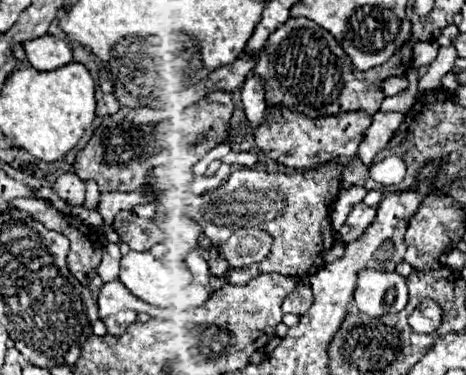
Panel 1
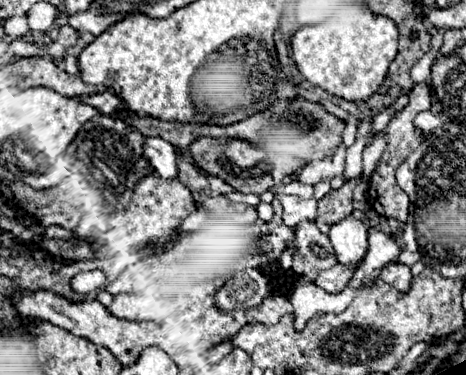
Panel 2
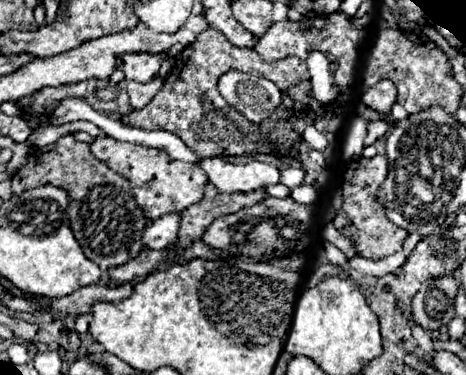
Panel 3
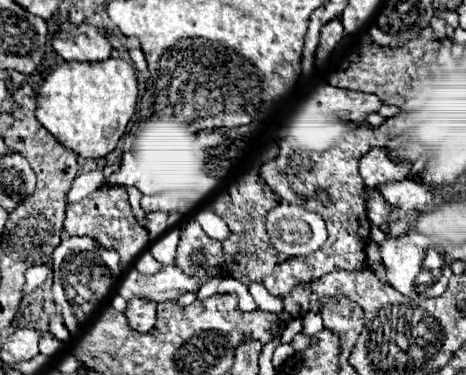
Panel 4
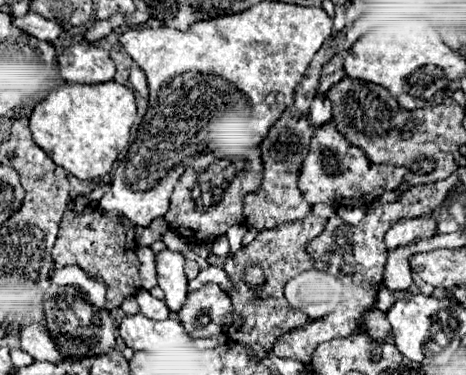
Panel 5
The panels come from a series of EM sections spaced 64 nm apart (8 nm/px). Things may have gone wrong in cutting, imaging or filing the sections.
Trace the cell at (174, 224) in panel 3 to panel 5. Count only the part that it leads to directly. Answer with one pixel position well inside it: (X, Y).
(321, 112)

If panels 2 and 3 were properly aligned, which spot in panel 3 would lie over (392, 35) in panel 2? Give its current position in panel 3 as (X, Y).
(375, 342)

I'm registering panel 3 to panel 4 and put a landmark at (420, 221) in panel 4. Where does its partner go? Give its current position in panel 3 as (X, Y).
(131, 37)

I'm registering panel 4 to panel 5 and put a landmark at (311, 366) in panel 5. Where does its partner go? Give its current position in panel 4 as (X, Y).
(305, 306)

